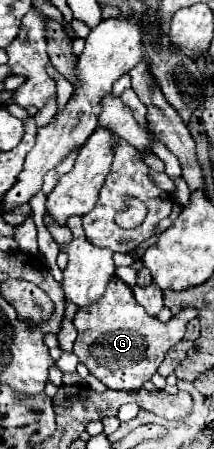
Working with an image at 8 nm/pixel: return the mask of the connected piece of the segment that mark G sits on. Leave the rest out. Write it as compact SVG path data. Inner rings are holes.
M114 277L96 303L76 311L72 319L78 329L74 353L108 389L140 389L156 373L166 351L182 339L186 323L194 317L198 317L198 311L194 307L184 307L180 313L172 315L168 323L162 323L142 311L132 289L120 277Z

